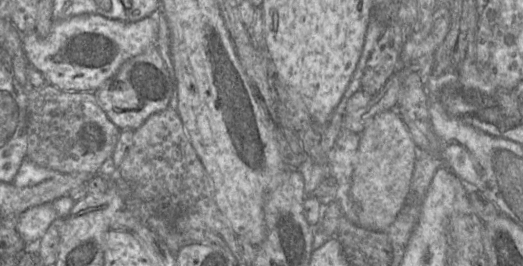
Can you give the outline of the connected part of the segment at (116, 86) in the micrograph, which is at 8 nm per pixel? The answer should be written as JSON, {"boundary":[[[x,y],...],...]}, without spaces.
{"boundary":[[[157,43],[124,62],[117,73],[94,92],[108,118],[120,130],[136,130],[153,114],[169,107],[172,83]]]}

